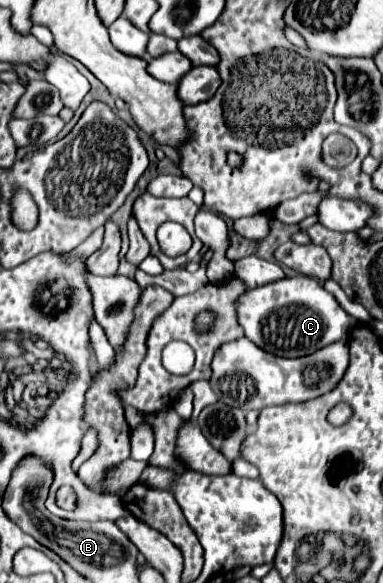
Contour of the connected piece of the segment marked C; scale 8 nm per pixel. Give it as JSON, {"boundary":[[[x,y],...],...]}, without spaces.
{"boundary":[[[284,277],[280,281],[256,287],[256,289],[248,289],[244,291],[238,299],[236,299],[236,317],[238,317],[238,325],[244,329],[244,335],[256,343],[260,349],[278,355],[278,357],[304,357],[304,355],[312,355],[314,351],[336,343],[340,339],[348,339],[350,331],[356,327],[356,319],[350,317],[334,299],[334,295],[330,295],[316,279],[312,277]]]}

